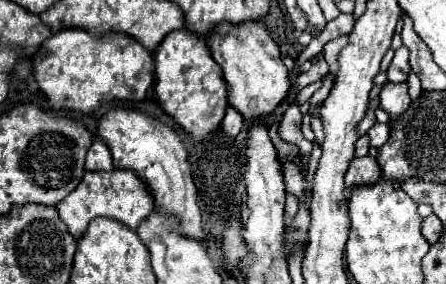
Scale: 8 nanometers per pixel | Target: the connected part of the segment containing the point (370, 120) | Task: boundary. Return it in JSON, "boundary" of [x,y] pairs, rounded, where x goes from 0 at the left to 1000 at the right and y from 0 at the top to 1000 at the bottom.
{"boundary":[[[845,349],[832,363],[832,377],[827,377],[827,391],[818,398],[818,412],[814,412],[814,426],[809,426],[809,440],[800,440],[800,468],[805,475],[818,475],[823,461],[827,461],[827,447],[836,447],[841,440],[841,377],[845,377]]]}

